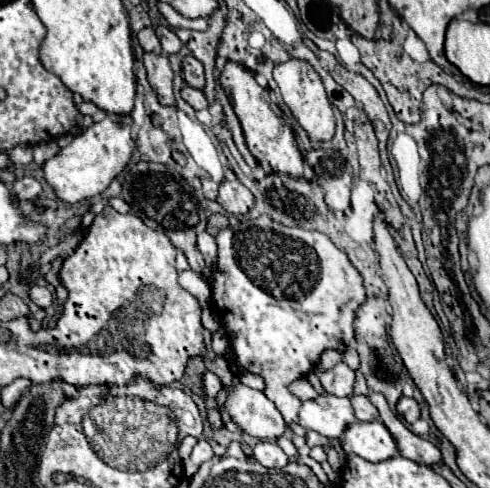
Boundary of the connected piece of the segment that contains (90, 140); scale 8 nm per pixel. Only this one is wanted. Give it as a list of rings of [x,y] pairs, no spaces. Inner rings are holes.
[[[107,114],[101,122],[91,124],[87,130],[83,130],[81,134],[77,134],[69,146],[65,146],[53,158],[49,158],[43,164],[43,174],[45,174],[47,184],[55,190],[57,198],[63,200],[63,202],[67,202],[67,204],[77,204],[79,200],[87,200],[87,198],[103,194],[105,188],[111,184],[111,180],[125,168],[125,164],[131,158],[131,152],[135,150],[135,142],[129,136],[129,128],[131,128],[131,116],[123,118],[123,116]]]

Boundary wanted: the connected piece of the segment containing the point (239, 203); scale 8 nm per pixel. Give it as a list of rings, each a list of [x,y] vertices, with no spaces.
[[[223,180],[219,186],[219,196],[217,202],[229,212],[229,214],[245,214],[253,206],[253,194],[237,180]]]

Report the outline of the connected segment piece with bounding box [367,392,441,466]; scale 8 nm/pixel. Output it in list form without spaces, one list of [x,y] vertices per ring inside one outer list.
[[[371,392],[367,394],[367,398],[371,400],[371,404],[379,410],[379,418],[383,420],[383,424],[387,426],[387,430],[391,432],[391,436],[395,438],[397,446],[399,446],[399,454],[405,458],[411,458],[419,464],[433,464],[433,462],[441,462],[441,452],[435,444],[431,444],[429,440],[423,440],[419,436],[415,436],[413,432],[409,432],[403,422],[389,410],[387,400],[383,398],[383,394],[379,392]]]

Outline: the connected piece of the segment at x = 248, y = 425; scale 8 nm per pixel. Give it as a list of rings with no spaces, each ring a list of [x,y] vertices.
[[[245,384],[229,388],[225,412],[241,430],[259,440],[275,440],[285,432],[285,422],[275,404],[263,392]]]

